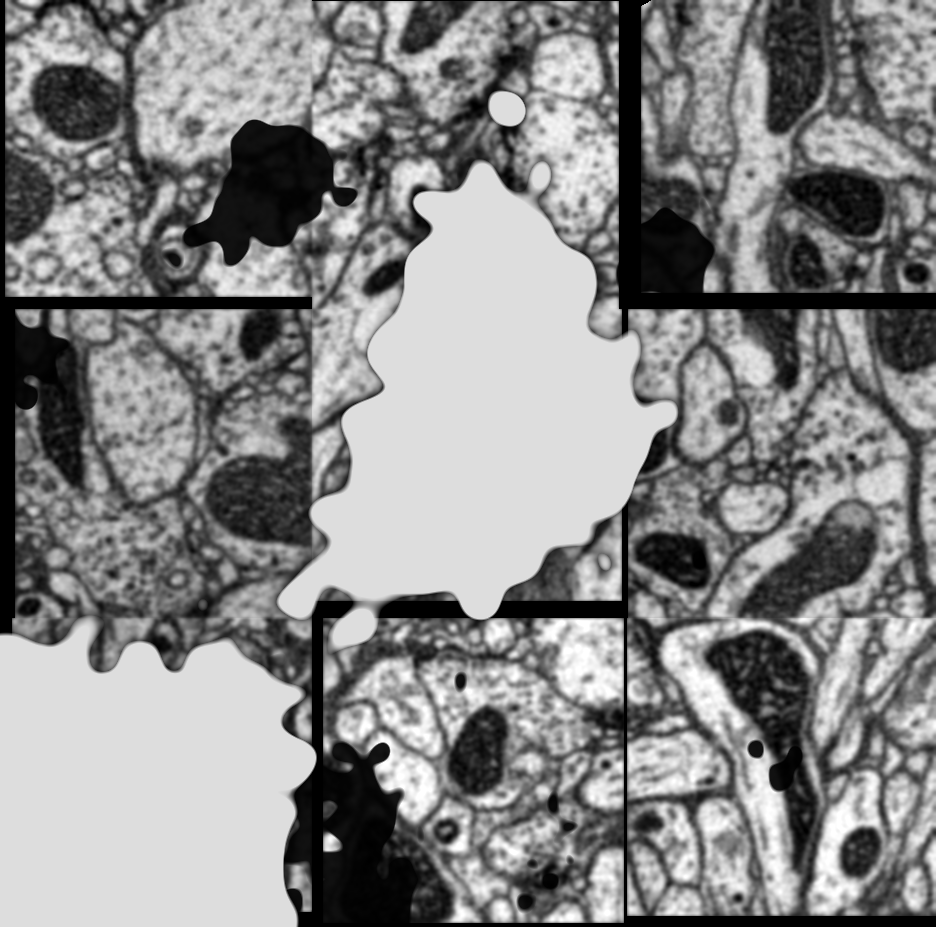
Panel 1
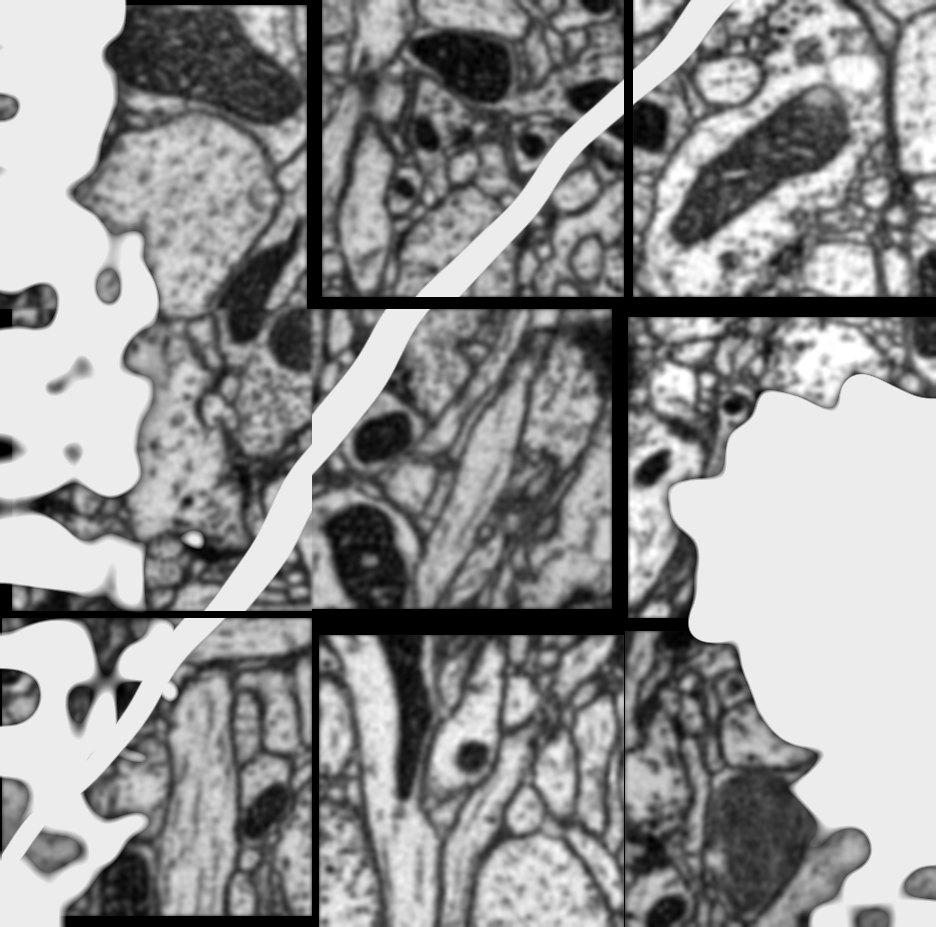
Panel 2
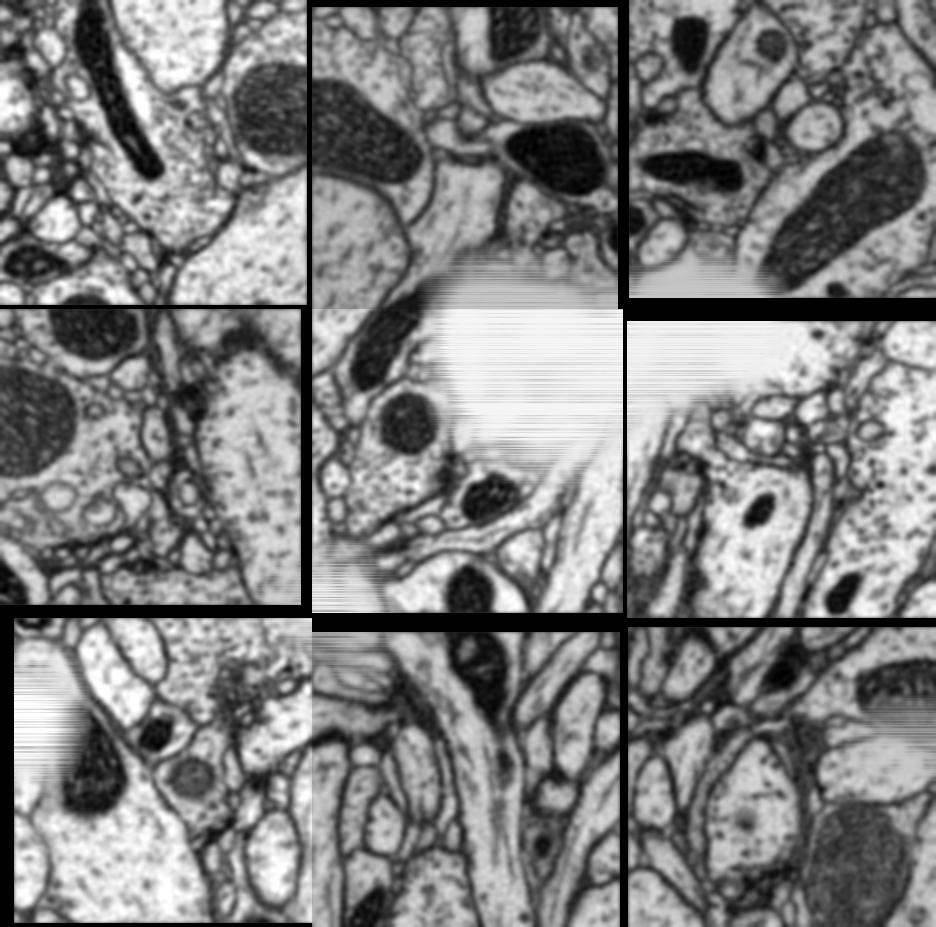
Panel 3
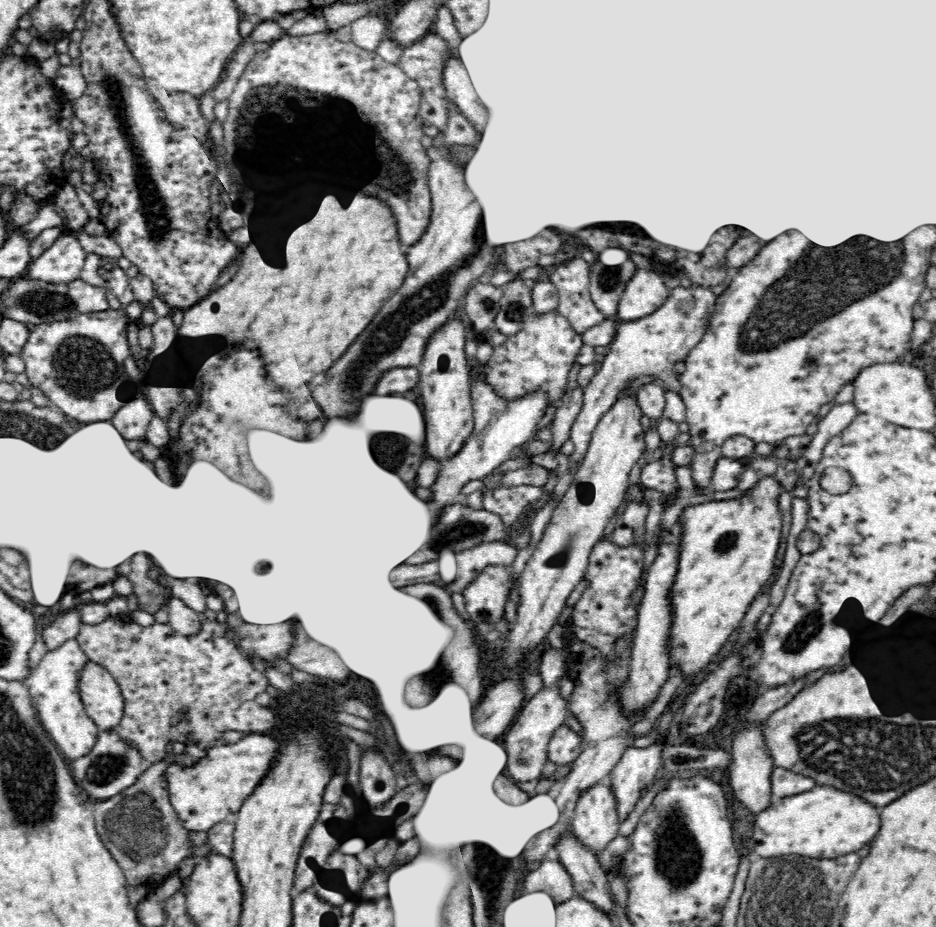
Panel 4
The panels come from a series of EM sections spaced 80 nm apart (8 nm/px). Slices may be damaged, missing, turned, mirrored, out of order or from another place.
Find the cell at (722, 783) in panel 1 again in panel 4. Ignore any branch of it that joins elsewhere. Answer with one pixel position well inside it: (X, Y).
(203, 793)

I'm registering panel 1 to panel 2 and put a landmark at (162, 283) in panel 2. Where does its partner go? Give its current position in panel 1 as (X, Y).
(262, 97)

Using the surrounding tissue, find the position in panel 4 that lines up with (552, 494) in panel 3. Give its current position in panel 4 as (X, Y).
(516, 534)

